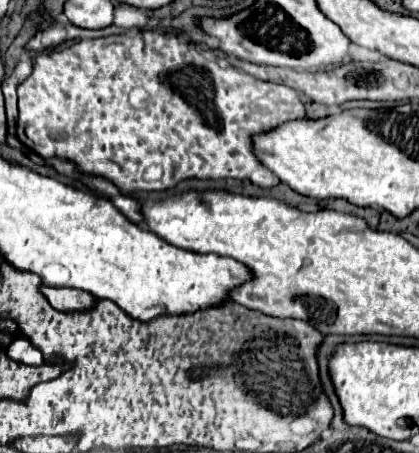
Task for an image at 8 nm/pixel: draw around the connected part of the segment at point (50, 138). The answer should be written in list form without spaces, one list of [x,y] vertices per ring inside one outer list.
[[[132,28],[124,34],[118,36],[104,36],[104,38],[94,38],[94,40],[78,40],[72,46],[64,50],[52,50],[52,52],[42,52],[34,58],[34,72],[18,86],[18,122],[16,122],[16,136],[18,140],[32,150],[34,154],[42,158],[60,158],[66,162],[76,164],[78,172],[82,174],[98,174],[110,182],[114,182],[122,192],[132,192],[132,190],[146,190],[146,192],[162,192],[162,190],[172,190],[178,182],[186,178],[198,178],[198,180],[224,180],[224,178],[234,178],[234,180],[250,180],[252,184],[260,188],[274,188],[280,184],[274,172],[270,172],[254,154],[252,138],[256,134],[270,132],[284,122],[298,120],[298,118],[308,118],[306,108],[300,102],[300,96],[296,90],[274,84],[274,82],[262,82],[256,80],[238,68],[226,66],[220,68],[218,62],[202,58],[198,52],[194,52],[188,44],[188,40],[182,40],[178,34],[166,34],[158,30],[142,30],[142,28]]]

